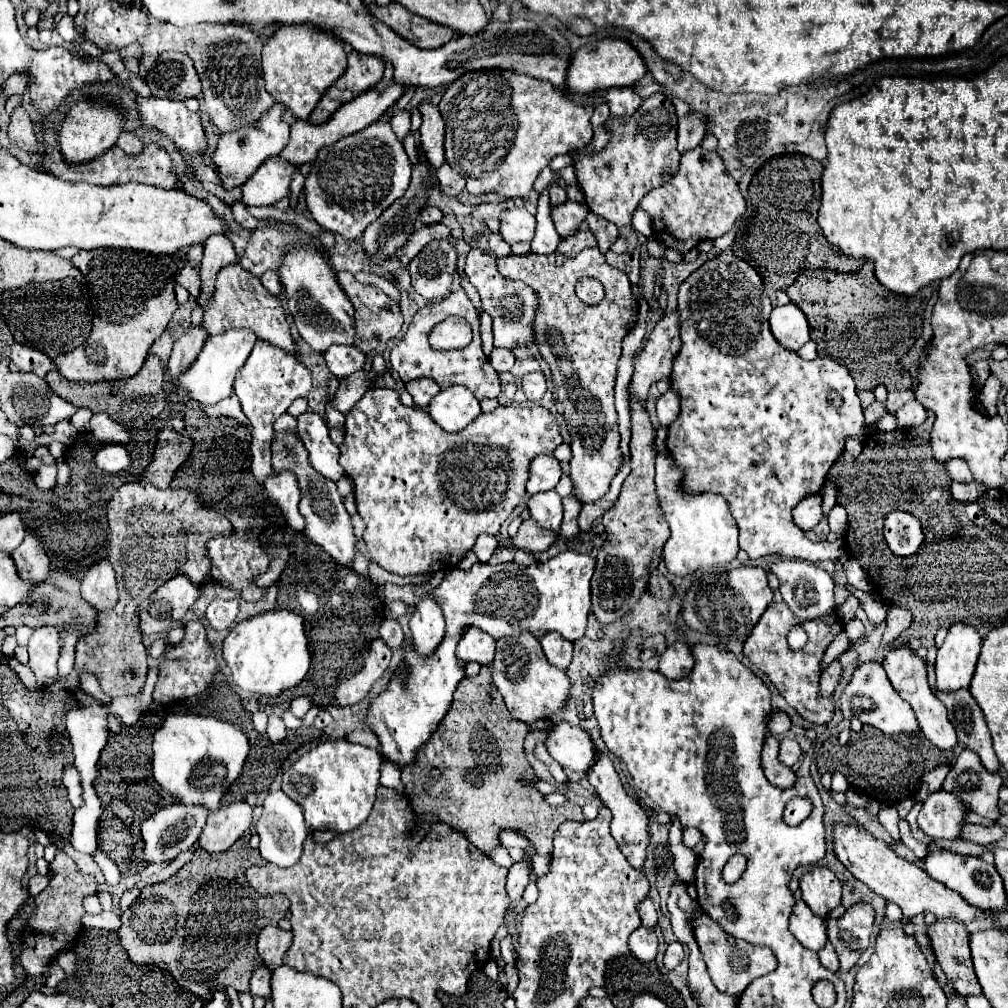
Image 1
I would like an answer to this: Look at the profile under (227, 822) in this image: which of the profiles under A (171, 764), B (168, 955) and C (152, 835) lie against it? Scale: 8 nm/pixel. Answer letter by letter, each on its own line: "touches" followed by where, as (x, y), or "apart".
A: touches (216, 810)
B: touches (225, 849)
C: touches (203, 827)

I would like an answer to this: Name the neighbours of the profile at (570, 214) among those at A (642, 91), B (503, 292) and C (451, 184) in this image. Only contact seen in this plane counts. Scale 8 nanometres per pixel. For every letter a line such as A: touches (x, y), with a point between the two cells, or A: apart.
A: apart
B: apart
C: apart

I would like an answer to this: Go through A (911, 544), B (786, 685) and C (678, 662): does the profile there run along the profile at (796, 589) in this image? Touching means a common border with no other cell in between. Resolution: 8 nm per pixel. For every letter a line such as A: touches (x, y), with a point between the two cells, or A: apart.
A: apart
B: touches (804, 620)
C: apart

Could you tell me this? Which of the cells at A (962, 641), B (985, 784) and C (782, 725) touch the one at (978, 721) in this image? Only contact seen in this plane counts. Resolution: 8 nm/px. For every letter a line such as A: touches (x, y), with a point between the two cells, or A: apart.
A: touches (954, 690)
B: touches (980, 761)
C: apart

